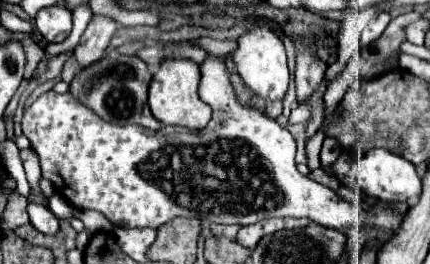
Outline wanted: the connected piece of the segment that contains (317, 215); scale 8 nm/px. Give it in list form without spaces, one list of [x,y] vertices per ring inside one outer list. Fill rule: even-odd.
[[[206,55],[206,59],[200,63],[200,87],[198,87],[198,95],[202,101],[212,107],[212,119],[208,123],[206,129],[202,131],[188,131],[184,127],[162,127],[160,131],[150,131],[142,125],[116,125],[116,123],[108,123],[108,121],[102,121],[94,111],[90,111],[86,105],[82,105],[78,99],[74,99],[70,93],[64,93],[64,95],[58,95],[54,91],[48,91],[44,95],[40,95],[28,109],[24,109],[24,117],[22,117],[22,133],[28,137],[30,141],[30,147],[36,151],[36,155],[40,157],[40,165],[42,165],[42,177],[46,177],[52,185],[54,185],[54,191],[58,195],[62,195],[74,209],[94,209],[94,211],[100,211],[110,223],[116,223],[116,225],[124,225],[124,227],[152,227],[152,229],[158,229],[160,225],[168,223],[170,219],[174,217],[196,217],[196,219],[208,219],[208,221],[214,221],[214,223],[224,223],[224,225],[252,225],[252,223],[258,223],[262,219],[270,219],[270,217],[306,217],[314,223],[320,223],[324,227],[330,227],[330,229],[338,229],[338,231],[346,231],[354,225],[374,225],[374,227],[382,227],[382,229],[390,229],[390,231],[396,231],[400,227],[400,221],[404,217],[404,213],[400,215],[394,215],[384,203],[378,203],[370,213],[366,211],[356,211],[348,201],[340,199],[332,189],[312,181],[310,177],[304,177],[298,169],[296,169],[296,163],[294,163],[294,155],[296,155],[296,143],[290,135],[290,131],[282,125],[278,125],[274,119],[266,117],[266,113],[258,107],[252,107],[252,105],[246,105],[246,103],[240,103],[236,99],[236,93],[232,89],[232,83],[230,83],[230,71],[226,67],[226,61],[222,57],[214,57],[214,55]]]

